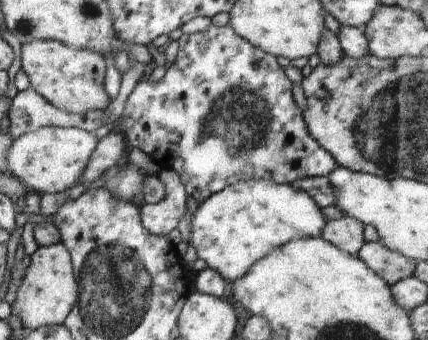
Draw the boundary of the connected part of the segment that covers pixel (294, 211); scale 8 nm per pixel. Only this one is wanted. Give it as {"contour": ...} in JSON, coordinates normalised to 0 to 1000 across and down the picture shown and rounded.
{"contour":[[[582,526],[554,532],[470,597],[446,650],[442,718],[460,735],[463,759],[484,771],[484,782],[505,794],[530,829],[549,829],[614,756],[624,756],[657,721],[671,721],[689,703],[745,700],[752,694],[764,647],[755,618],[741,606],[729,574],[685,541],[657,541],[631,529]]]}

